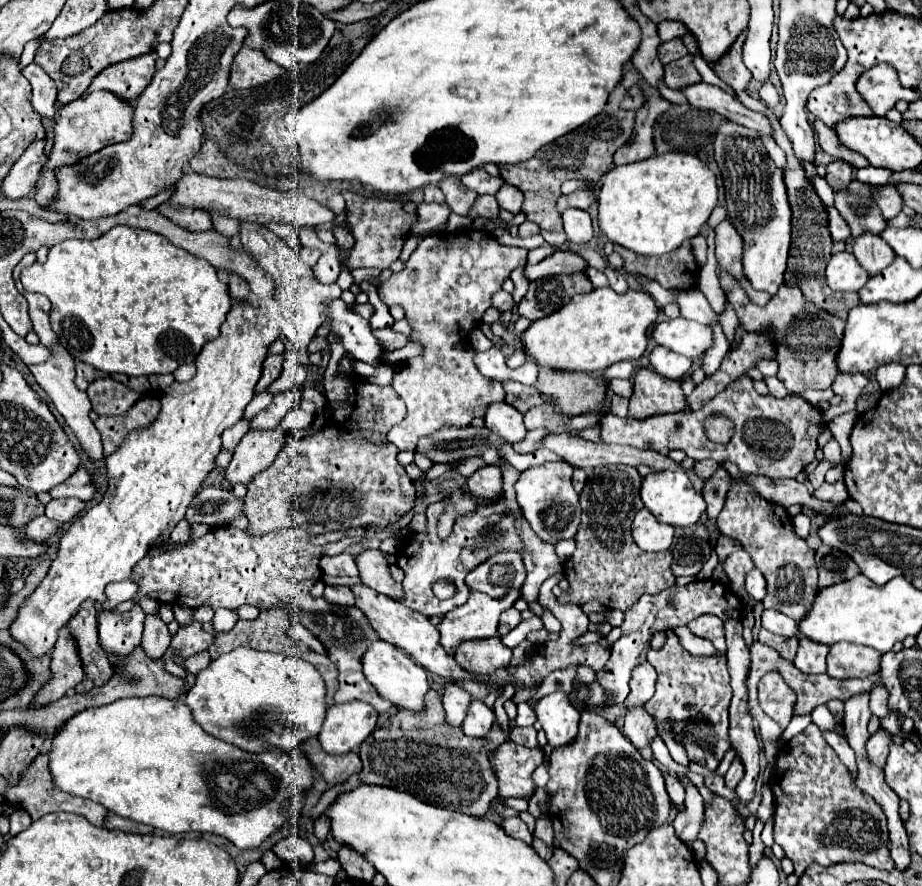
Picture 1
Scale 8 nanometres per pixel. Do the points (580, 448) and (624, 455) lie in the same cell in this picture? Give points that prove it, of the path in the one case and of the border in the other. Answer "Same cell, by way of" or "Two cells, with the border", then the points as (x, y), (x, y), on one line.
Same cell, by way of (602, 451)

